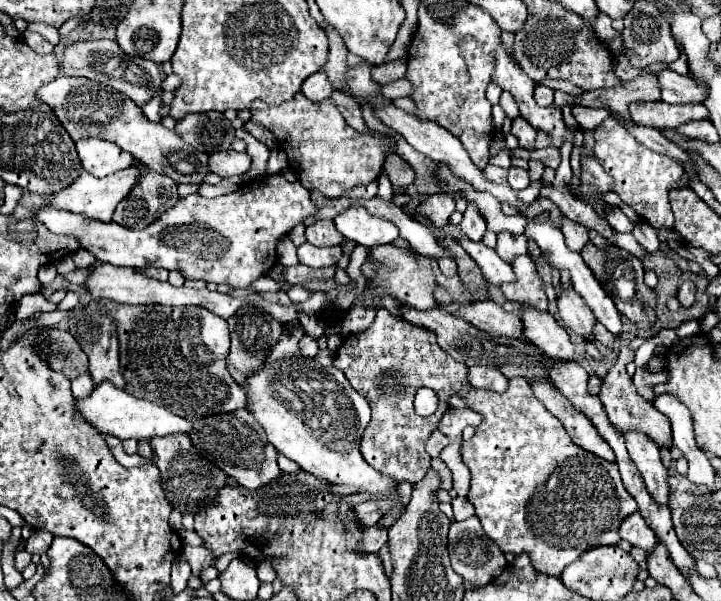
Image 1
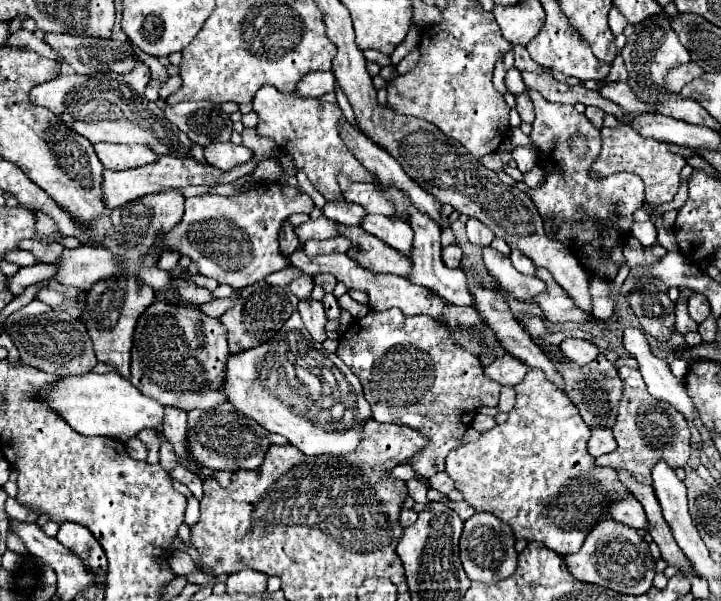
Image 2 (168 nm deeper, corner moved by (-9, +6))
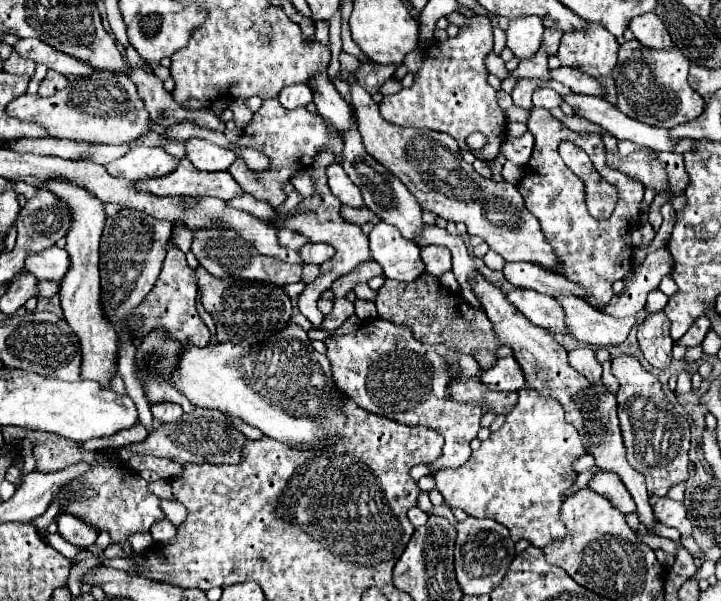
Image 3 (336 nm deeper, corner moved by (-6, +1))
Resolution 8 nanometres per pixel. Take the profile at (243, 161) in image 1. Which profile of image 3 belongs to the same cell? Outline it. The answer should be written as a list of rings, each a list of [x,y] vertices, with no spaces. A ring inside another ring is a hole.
[[[187,139],[185,151],[187,159],[201,171],[227,171],[237,157],[231,149],[219,147],[205,139]]]

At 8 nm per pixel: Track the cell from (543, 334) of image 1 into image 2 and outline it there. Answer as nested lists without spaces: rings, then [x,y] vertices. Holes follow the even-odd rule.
[[[566,338],[562,344],[560,344],[560,350],[564,352],[564,356],[572,362],[576,362],[578,366],[584,366],[588,362],[592,362],[600,352],[598,348],[588,342],[588,340],[580,340],[580,338]]]

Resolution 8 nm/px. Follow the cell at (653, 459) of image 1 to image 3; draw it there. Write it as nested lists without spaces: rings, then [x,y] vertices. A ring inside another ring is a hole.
[[[649,497],[649,503],[657,521],[679,529],[683,535],[691,535],[691,523],[685,517],[685,505],[681,501],[671,501],[669,497]]]

